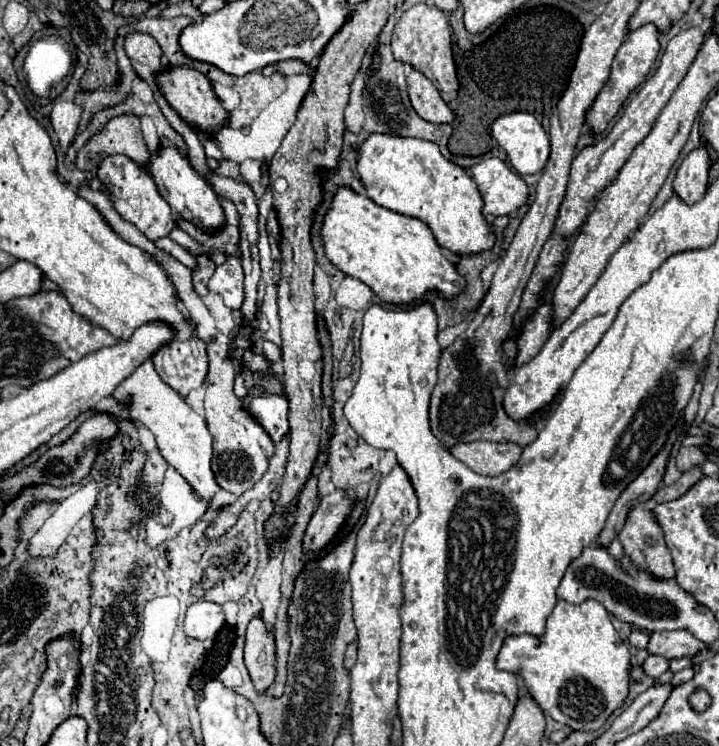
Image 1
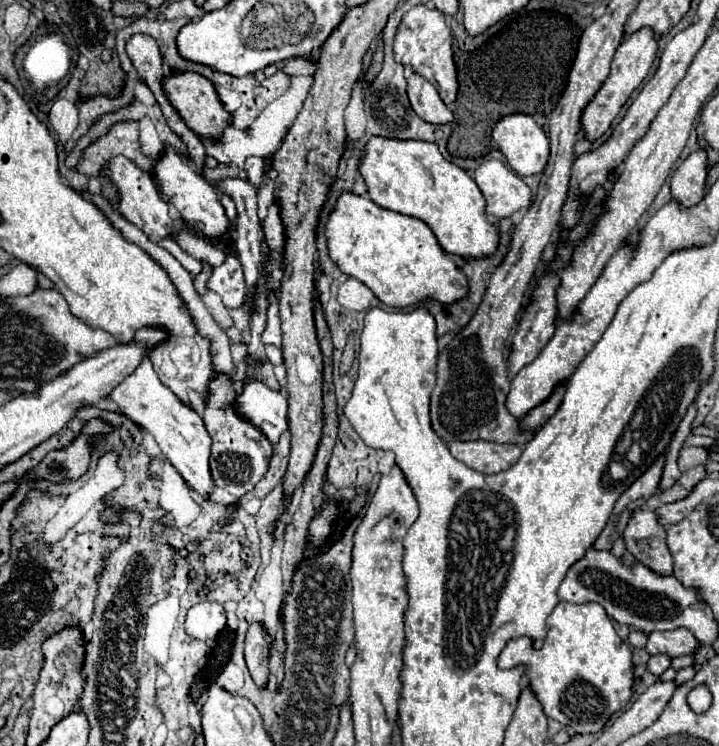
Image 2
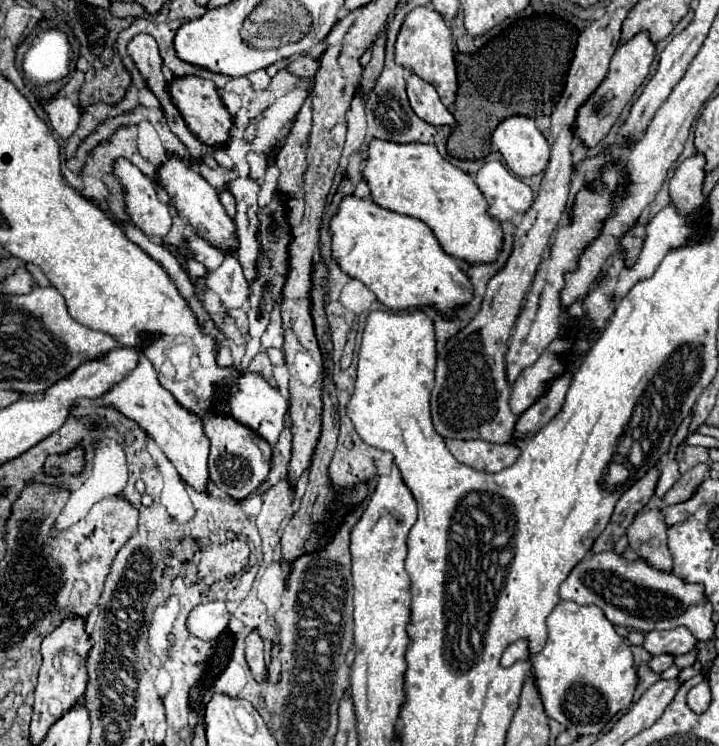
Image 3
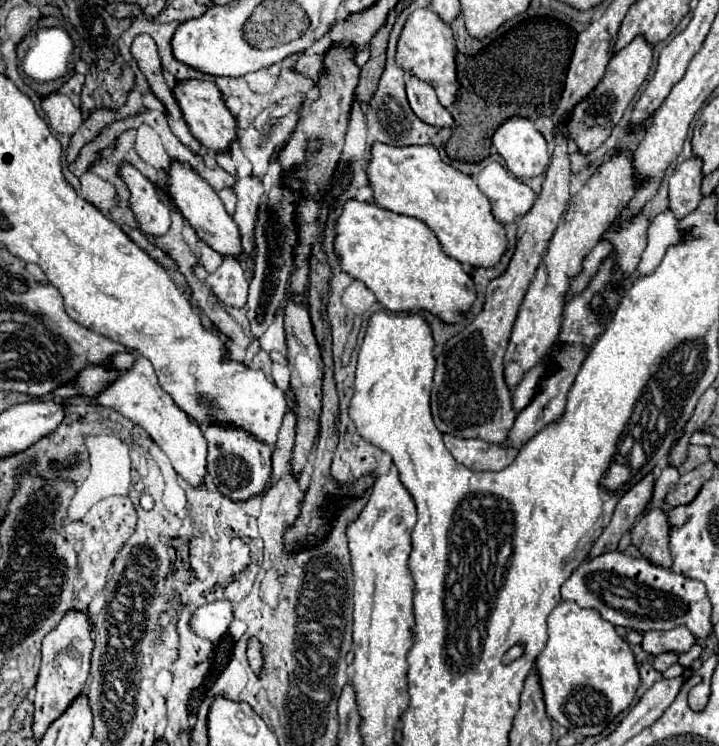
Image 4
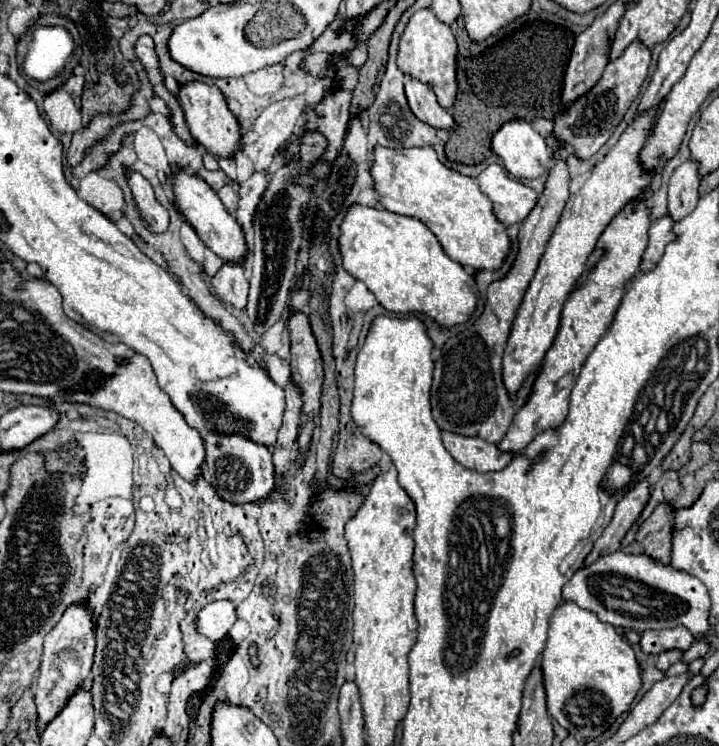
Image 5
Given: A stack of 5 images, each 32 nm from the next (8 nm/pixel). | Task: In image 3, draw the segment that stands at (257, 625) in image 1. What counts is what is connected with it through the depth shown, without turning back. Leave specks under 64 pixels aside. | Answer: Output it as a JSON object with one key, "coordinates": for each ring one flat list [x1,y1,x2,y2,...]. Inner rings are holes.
{"coordinates":[[252,632,248,638,246,638,246,660,248,660,248,666,254,674,254,678,258,682,264,680,264,674,266,674,266,662,264,662,264,642,262,638]]}

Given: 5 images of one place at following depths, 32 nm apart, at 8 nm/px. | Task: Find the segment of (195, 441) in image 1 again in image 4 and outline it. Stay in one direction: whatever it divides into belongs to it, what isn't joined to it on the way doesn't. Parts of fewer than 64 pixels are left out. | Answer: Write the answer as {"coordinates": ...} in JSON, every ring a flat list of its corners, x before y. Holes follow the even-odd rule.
{"coordinates":[[138,356,134,364,112,384,108,384,100,394,92,398,92,404,116,410,118,414,126,416,128,420,142,426,152,440,164,450,170,458,174,470,192,486,198,486,204,478,206,468,206,440,196,422,190,422,188,416,172,402,170,394,164,392,152,372,152,364,148,358]]}

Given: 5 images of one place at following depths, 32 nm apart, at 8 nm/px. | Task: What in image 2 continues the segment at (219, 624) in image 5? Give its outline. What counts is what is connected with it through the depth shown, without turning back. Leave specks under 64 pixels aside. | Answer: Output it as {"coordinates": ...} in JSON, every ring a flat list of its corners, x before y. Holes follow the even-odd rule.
{"coordinates":[[200,602,188,610,186,632,198,640,212,640,226,628,226,610,220,602]]}

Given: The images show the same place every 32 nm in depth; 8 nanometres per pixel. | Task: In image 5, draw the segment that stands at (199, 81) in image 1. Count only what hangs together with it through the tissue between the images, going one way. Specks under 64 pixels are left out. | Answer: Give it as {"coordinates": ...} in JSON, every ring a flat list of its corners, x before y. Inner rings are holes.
{"coordinates":[[188,82,180,86,178,94,180,106,186,116,186,124,192,132,192,138,206,148,216,158,232,158,236,152,242,150,242,134,236,116,228,110,228,104,222,92,216,86,208,86,204,82]]}

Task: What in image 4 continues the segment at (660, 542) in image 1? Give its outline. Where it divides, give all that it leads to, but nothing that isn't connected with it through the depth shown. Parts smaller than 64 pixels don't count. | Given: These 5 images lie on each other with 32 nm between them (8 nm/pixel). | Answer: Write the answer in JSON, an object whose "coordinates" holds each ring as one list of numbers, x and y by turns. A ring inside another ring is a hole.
{"coordinates":[[656,506,646,516,640,516,640,520,634,524,630,532,632,544,636,544,650,562,664,568,672,566,670,522,662,506]]}

